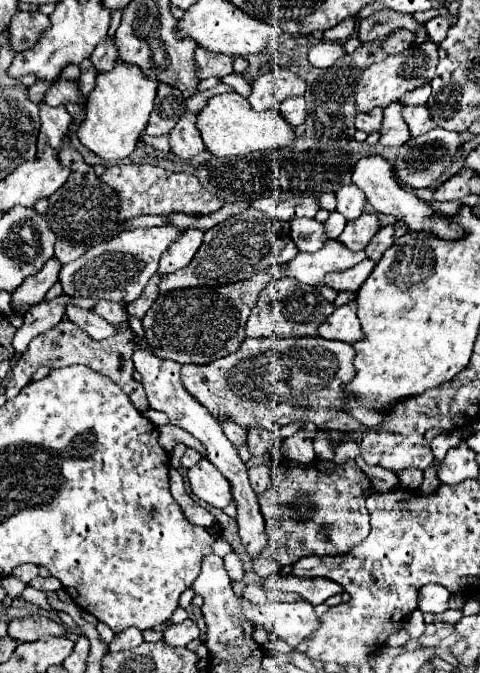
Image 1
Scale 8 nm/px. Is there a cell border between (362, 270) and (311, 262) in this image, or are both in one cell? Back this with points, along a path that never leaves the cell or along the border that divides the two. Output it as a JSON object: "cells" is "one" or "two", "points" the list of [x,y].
{"cells":"two","points":[[323,284],[328,273],[348,270],[367,258]]}

